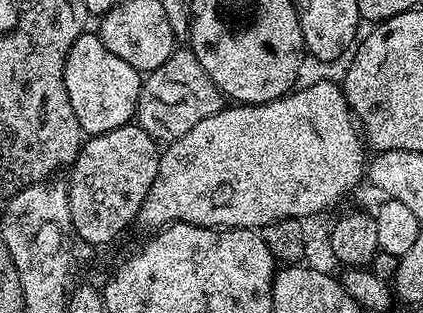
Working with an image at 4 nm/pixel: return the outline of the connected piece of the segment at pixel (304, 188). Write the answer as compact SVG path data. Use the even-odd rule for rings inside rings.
M316 81L313 85L306 86L305 89L299 89L297 88L273 101L268 101L264 105L229 104L227 107L219 109L214 115L210 115L210 119L202 119L202 123L194 123L194 127L190 127L190 131L186 131L186 135L171 142L161 152L158 175L154 175L154 183L140 208L139 224L144 224L148 231L156 231L173 223L201 225L207 229L259 230L270 224L271 221L281 221L287 217L309 219L308 217L314 216L315 213L330 208L335 201L342 200L359 181L365 180L366 156L364 157L364 149L366 150L366 142L352 116L352 110L348 108L348 101L344 98L344 90L337 82L335 85L332 81Z

